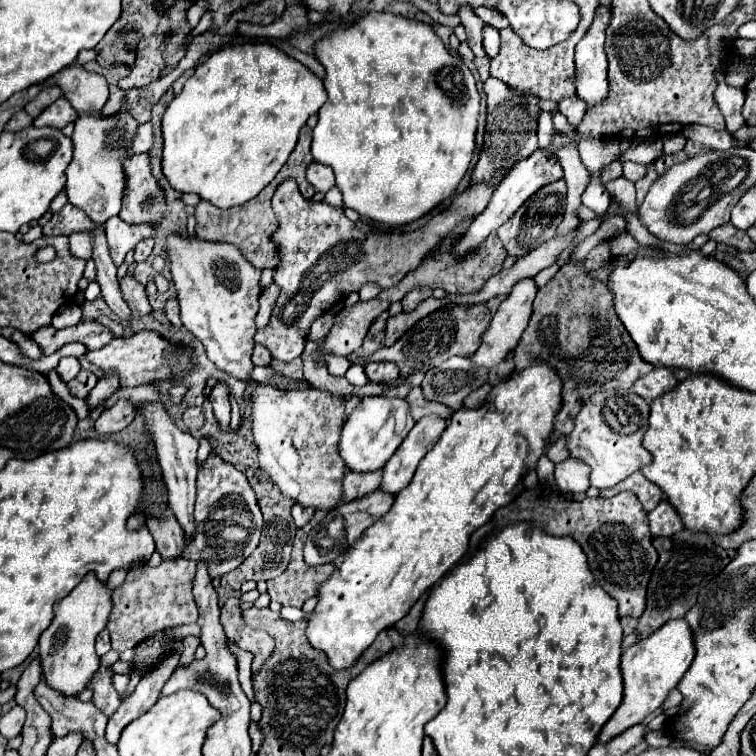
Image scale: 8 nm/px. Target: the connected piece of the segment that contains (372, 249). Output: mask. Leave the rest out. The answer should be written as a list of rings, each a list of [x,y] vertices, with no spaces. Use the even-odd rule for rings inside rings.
[[[283,180],[271,200],[277,214],[279,228],[273,234],[273,242],[279,250],[279,266],[275,268],[275,284],[279,286],[279,298],[265,328],[259,328],[255,342],[263,344],[273,358],[289,362],[301,356],[305,338],[315,318],[329,312],[341,298],[361,290],[365,284],[377,284],[379,288],[391,288],[399,280],[415,270],[427,252],[431,252],[441,240],[431,240],[419,232],[393,232],[383,230],[367,220],[351,222],[341,208],[331,204],[313,202],[301,196],[299,186],[293,180]]]

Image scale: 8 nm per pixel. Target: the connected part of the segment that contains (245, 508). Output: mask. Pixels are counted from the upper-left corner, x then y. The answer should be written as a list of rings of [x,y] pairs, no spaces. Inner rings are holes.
[[[209,454],[209,458],[199,464],[199,474],[197,474],[197,502],[195,502],[195,534],[191,540],[185,540],[183,546],[183,558],[195,560],[195,562],[205,562],[209,576],[211,578],[221,578],[237,568],[259,544],[261,538],[261,528],[263,528],[263,514],[257,504],[255,492],[247,482],[247,476],[237,470],[231,462],[225,462],[217,454]]]

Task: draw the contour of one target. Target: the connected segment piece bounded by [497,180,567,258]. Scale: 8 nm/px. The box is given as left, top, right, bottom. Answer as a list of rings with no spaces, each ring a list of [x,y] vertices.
[[[557,180],[551,182],[547,186],[543,186],[541,190],[537,190],[517,212],[515,216],[505,222],[499,228],[499,240],[503,244],[503,248],[507,250],[509,256],[525,256],[527,252],[531,252],[533,248],[541,246],[545,240],[549,240],[555,234],[557,224],[563,220],[563,212],[565,212],[565,202],[567,202],[567,184],[565,180]]]

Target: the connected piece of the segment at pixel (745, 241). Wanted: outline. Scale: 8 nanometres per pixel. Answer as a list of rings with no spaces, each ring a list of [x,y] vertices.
[[[731,222],[715,228],[709,232],[709,238],[713,238],[715,242],[725,242],[725,244],[731,244],[735,246],[737,250],[751,250],[753,248],[753,242],[751,238],[747,236],[745,230],[739,230],[735,228]]]

